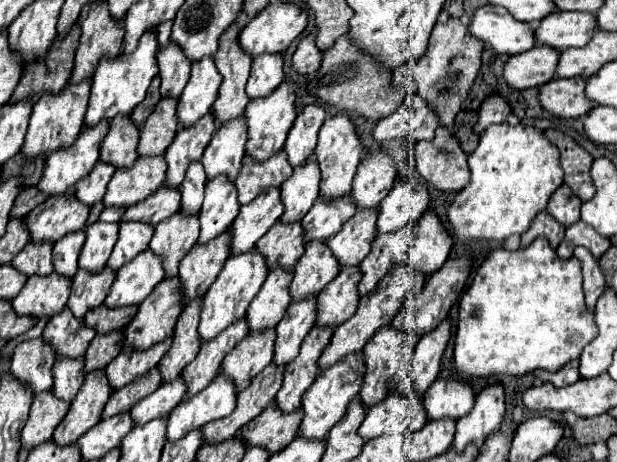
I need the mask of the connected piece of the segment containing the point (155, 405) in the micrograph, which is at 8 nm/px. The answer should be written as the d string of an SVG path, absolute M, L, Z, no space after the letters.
M178 376L172 382L160 384L158 390L154 390L150 396L142 398L140 404L132 408L134 424L146 424L148 420L154 420L158 416L166 416L172 412L172 408L186 398L186 382L182 376Z

